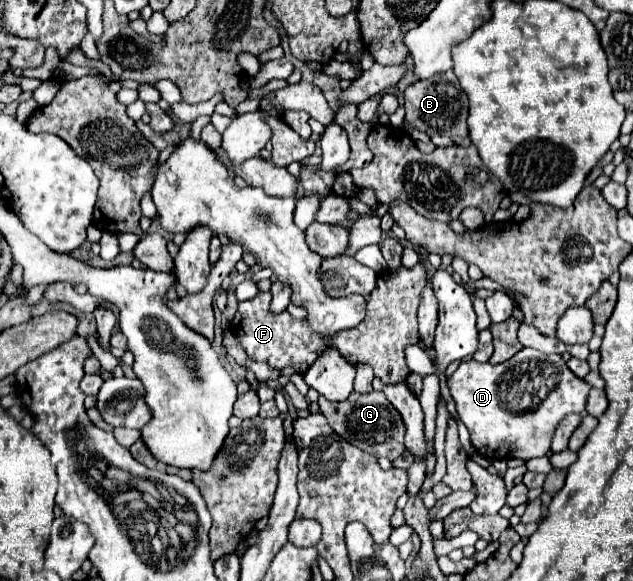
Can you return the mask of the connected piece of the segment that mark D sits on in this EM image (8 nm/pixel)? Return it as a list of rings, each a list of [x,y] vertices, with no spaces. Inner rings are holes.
[[[522,348],[514,358],[490,366],[488,362],[476,362],[476,360],[462,360],[456,372],[448,378],[450,394],[456,402],[458,416],[466,424],[470,432],[472,446],[488,460],[494,458],[522,458],[530,460],[536,456],[544,456],[550,450],[550,442],[554,436],[554,428],[560,424],[560,420],[566,414],[582,414],[586,406],[586,396],[590,386],[574,376],[566,362],[558,354],[542,354],[534,348]]]

